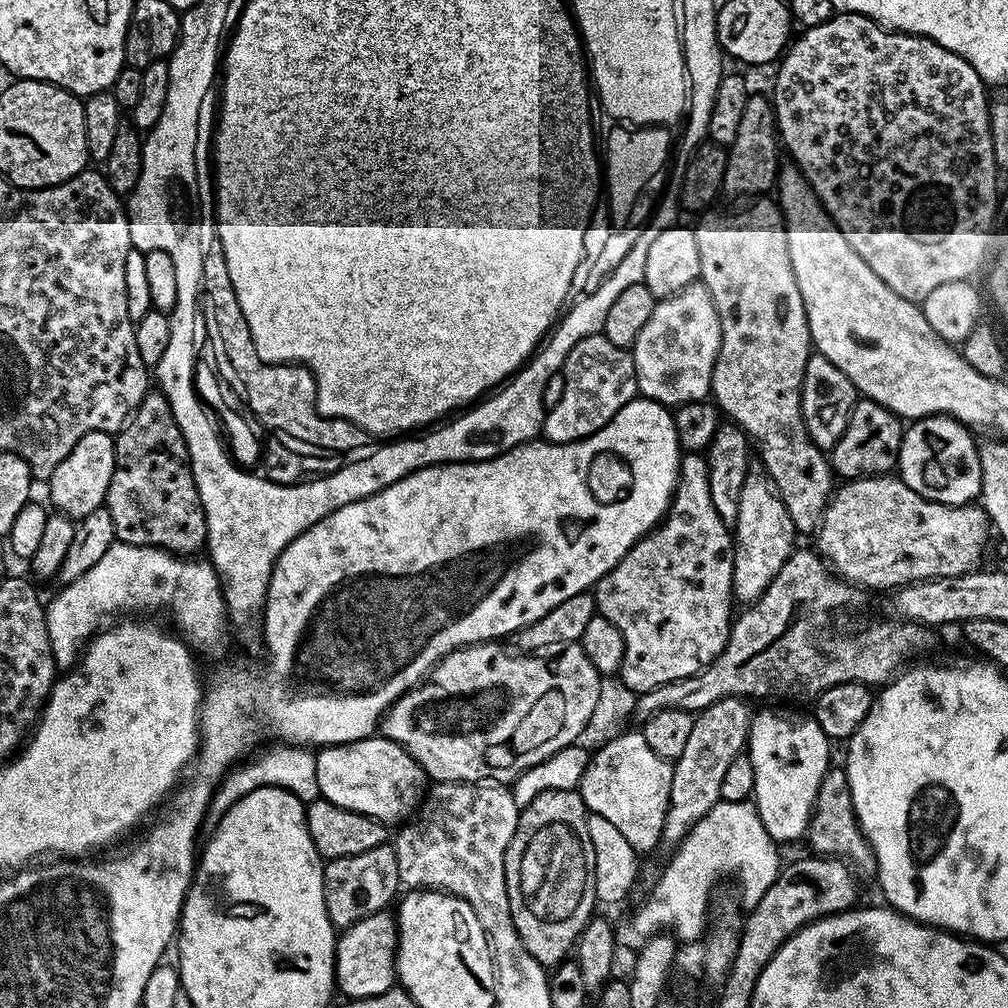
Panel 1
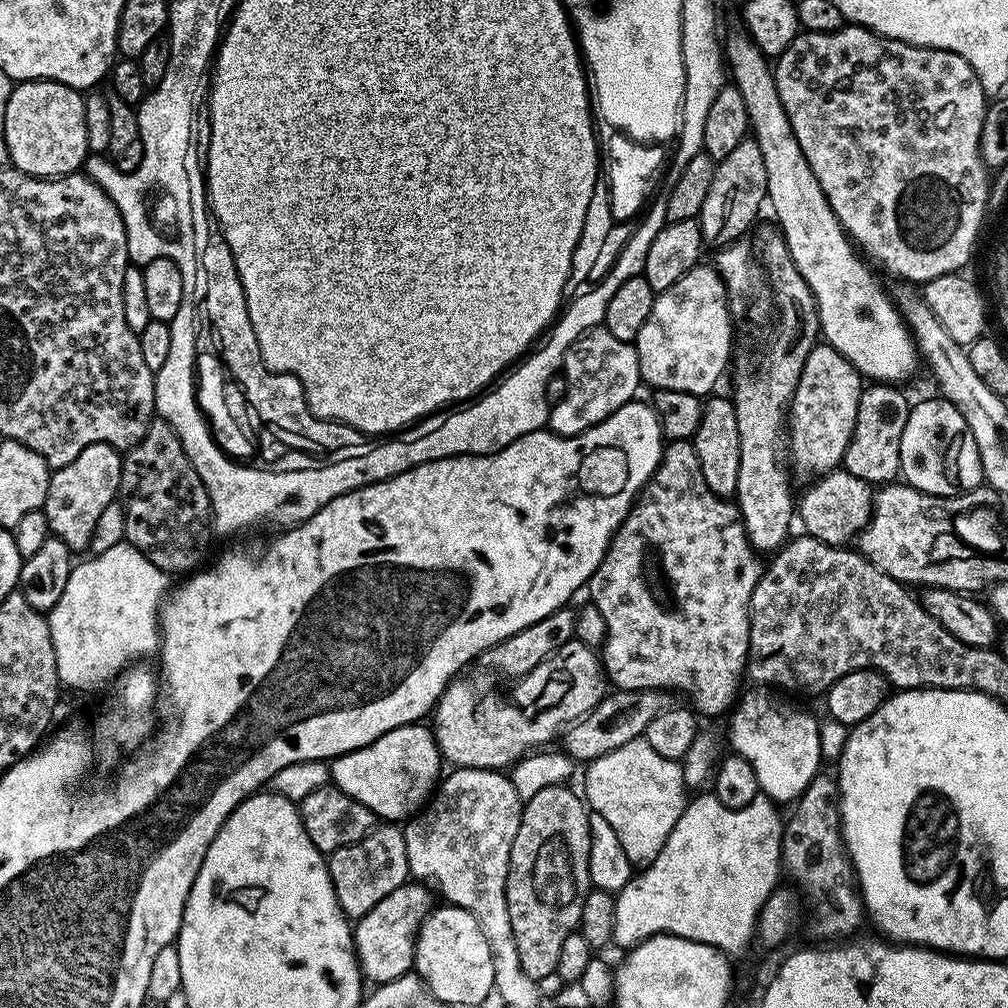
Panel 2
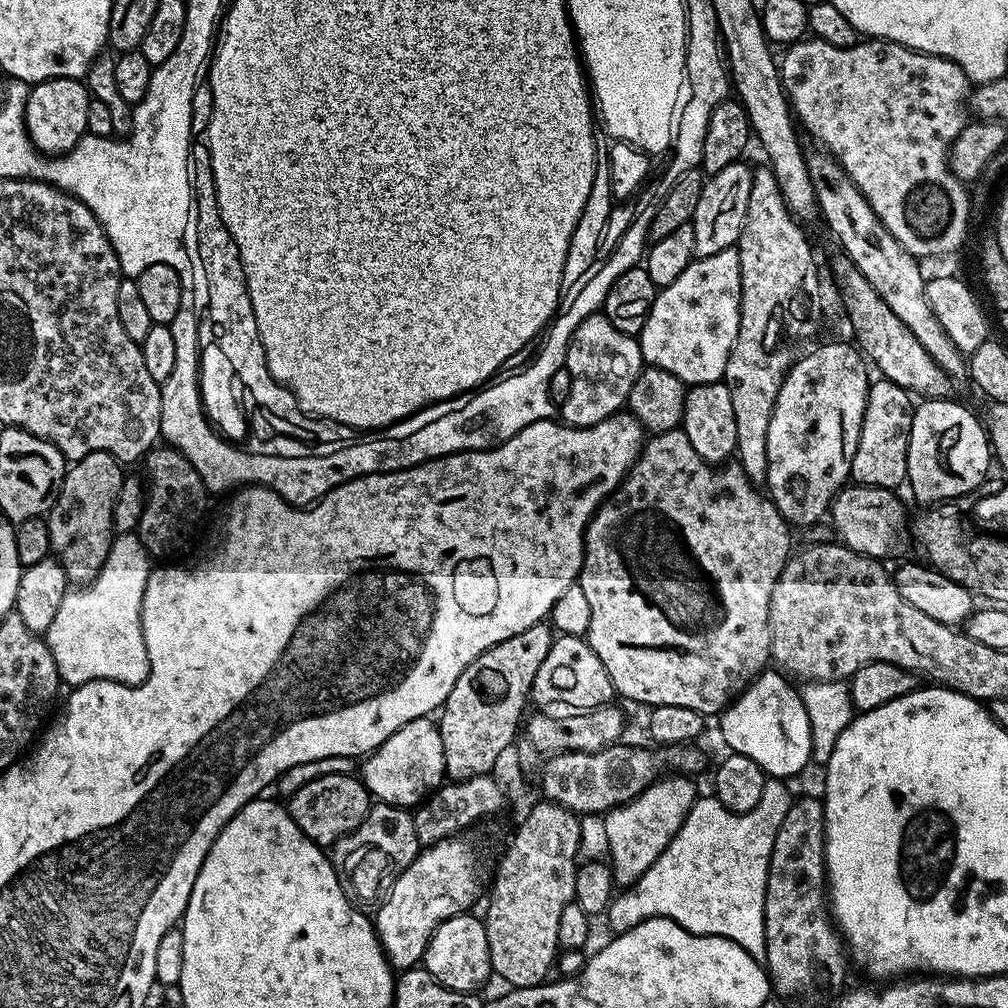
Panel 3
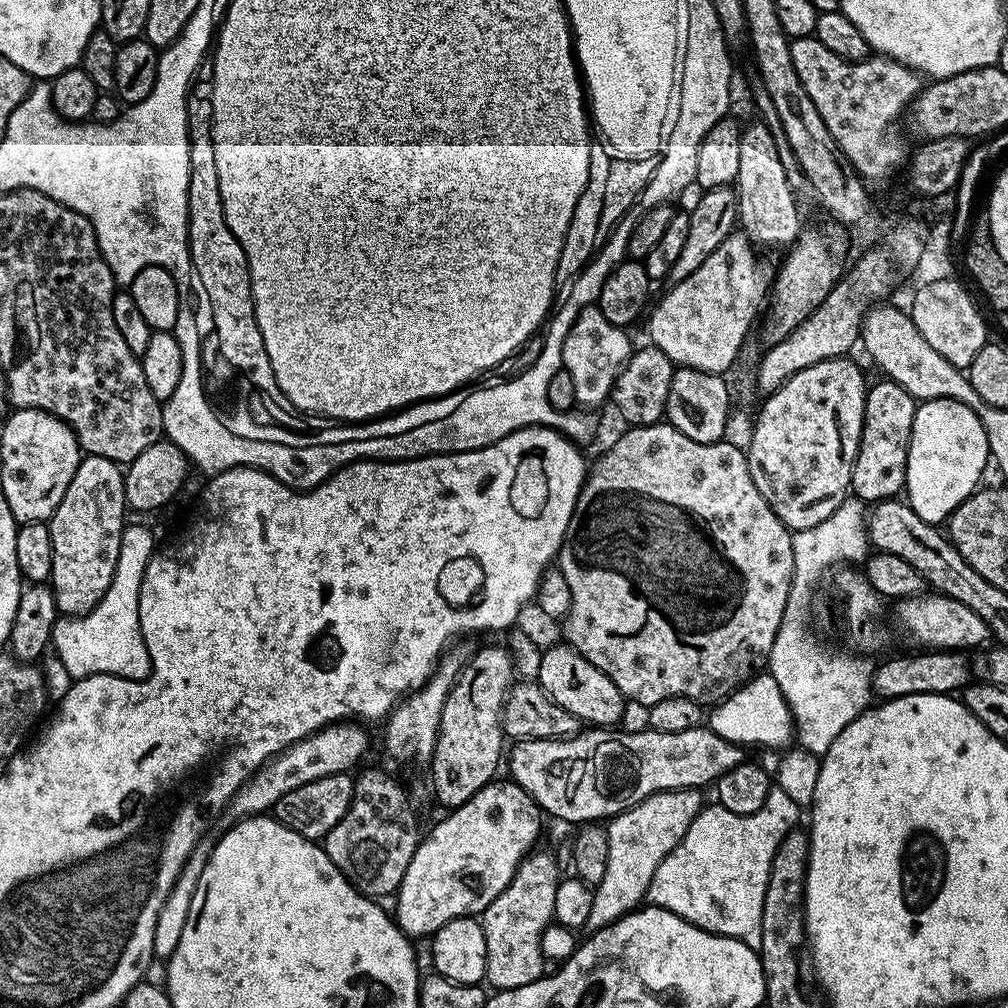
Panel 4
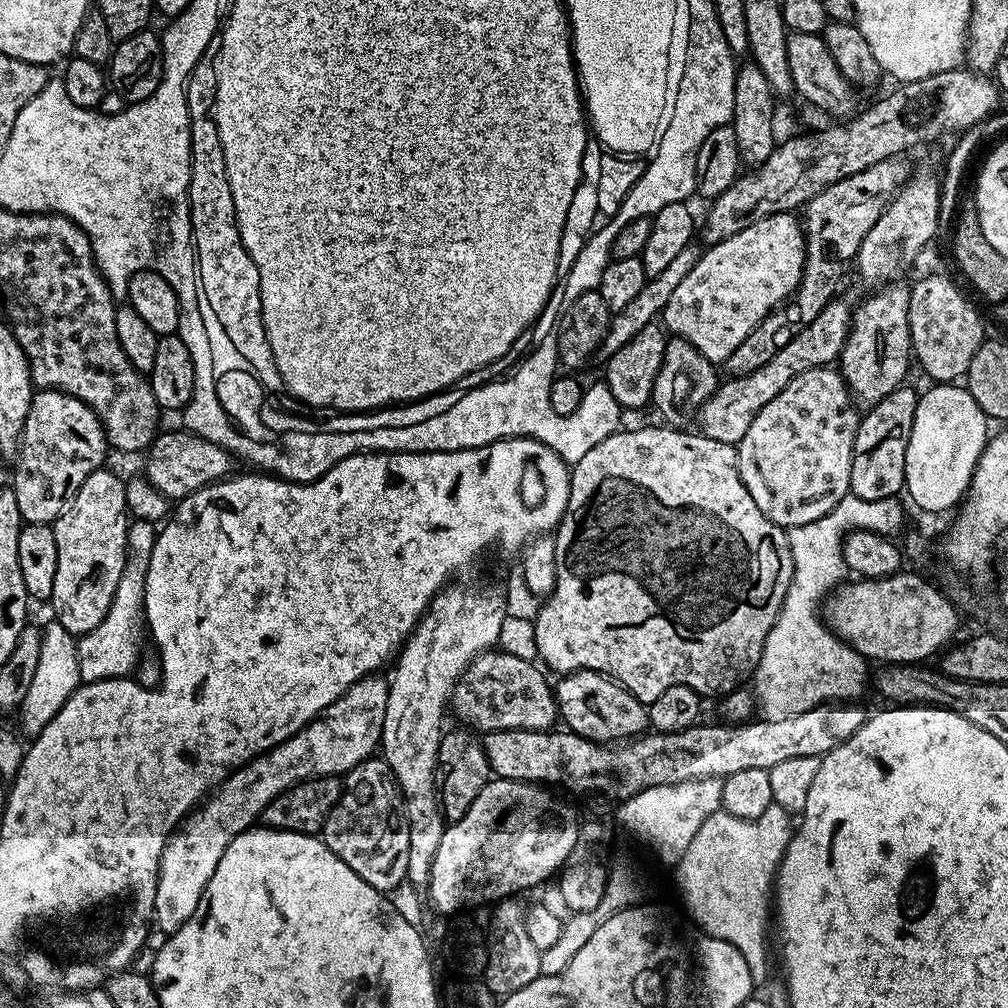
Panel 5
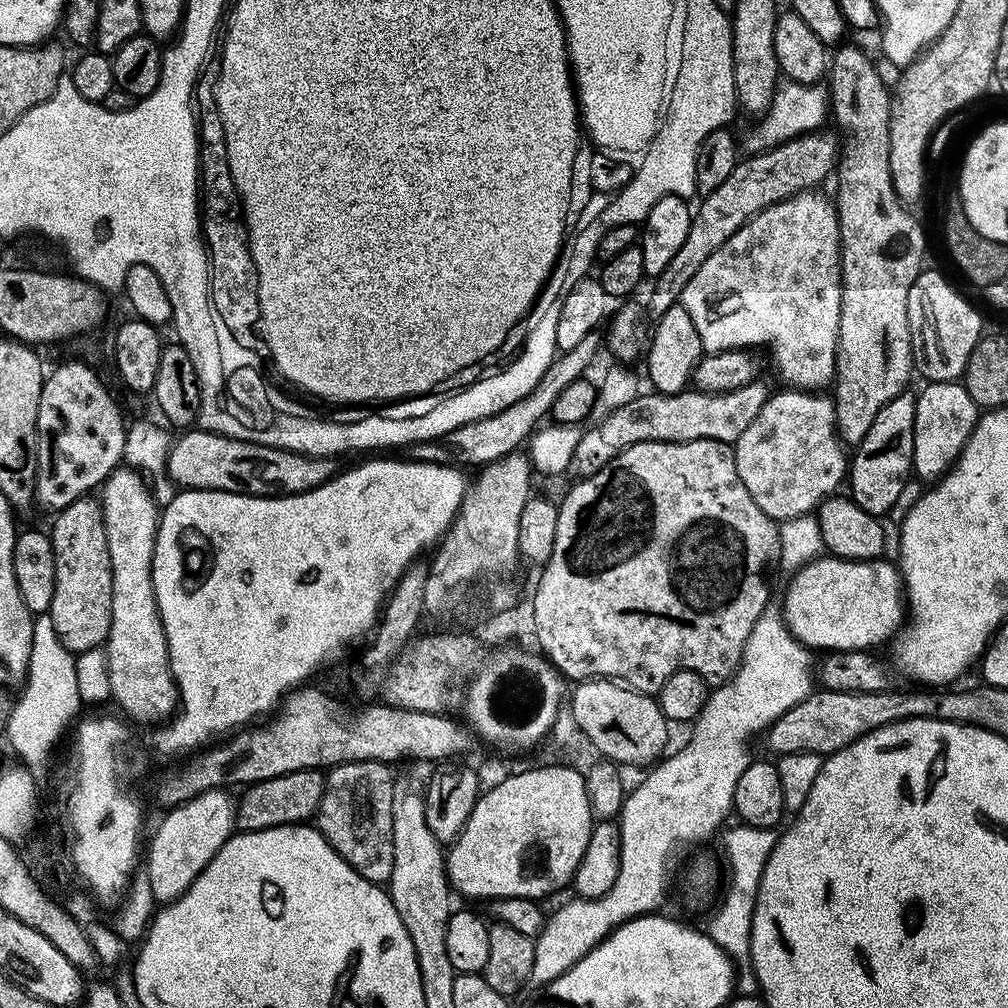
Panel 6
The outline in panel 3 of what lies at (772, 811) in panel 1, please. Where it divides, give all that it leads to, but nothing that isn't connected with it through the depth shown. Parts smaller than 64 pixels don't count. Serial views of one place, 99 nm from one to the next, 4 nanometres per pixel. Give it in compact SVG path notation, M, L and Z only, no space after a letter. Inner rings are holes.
M765 670L719 713L720 732L729 744L732 752L754 758L758 766L762 766L765 774L772 778L789 778L796 776L812 760L812 731L810 718L806 714L803 695L792 689L793 681L787 675L776 670Z

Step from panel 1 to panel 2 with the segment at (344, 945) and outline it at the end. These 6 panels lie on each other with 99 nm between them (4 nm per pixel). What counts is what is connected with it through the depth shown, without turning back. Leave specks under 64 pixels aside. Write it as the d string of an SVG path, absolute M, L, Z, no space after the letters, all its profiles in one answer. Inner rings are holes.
M405 882L401 888L386 894L370 914L354 924L356 958L365 981L373 985L385 984L394 978L402 978L413 971L416 959L416 935L424 925L424 919L434 907L434 892L427 883Z

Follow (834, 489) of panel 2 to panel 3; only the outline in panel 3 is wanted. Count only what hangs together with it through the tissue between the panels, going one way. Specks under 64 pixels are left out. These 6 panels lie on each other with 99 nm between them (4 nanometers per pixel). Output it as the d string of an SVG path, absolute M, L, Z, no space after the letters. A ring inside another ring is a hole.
M853 483L845 486L836 493L832 499L830 520L832 516L832 528L836 531L835 539L844 547L854 550L863 556L873 558L885 558L904 540L904 504L896 497L897 493L891 488L879 488L878 486L866 486Z

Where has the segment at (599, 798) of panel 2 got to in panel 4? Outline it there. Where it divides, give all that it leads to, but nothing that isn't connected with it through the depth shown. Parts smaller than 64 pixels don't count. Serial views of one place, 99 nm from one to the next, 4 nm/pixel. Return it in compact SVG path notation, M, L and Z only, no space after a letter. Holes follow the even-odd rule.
M695 788L659 792L607 821L610 858L606 862L606 880L594 888L592 909L584 923L587 933L594 933L614 923L647 897L654 870L658 870L662 858L666 858L666 854L670 854L670 850L682 842L686 830L690 830L690 822L700 812L700 796L701 793ZM614 880L620 880L620 884L615 884Z

